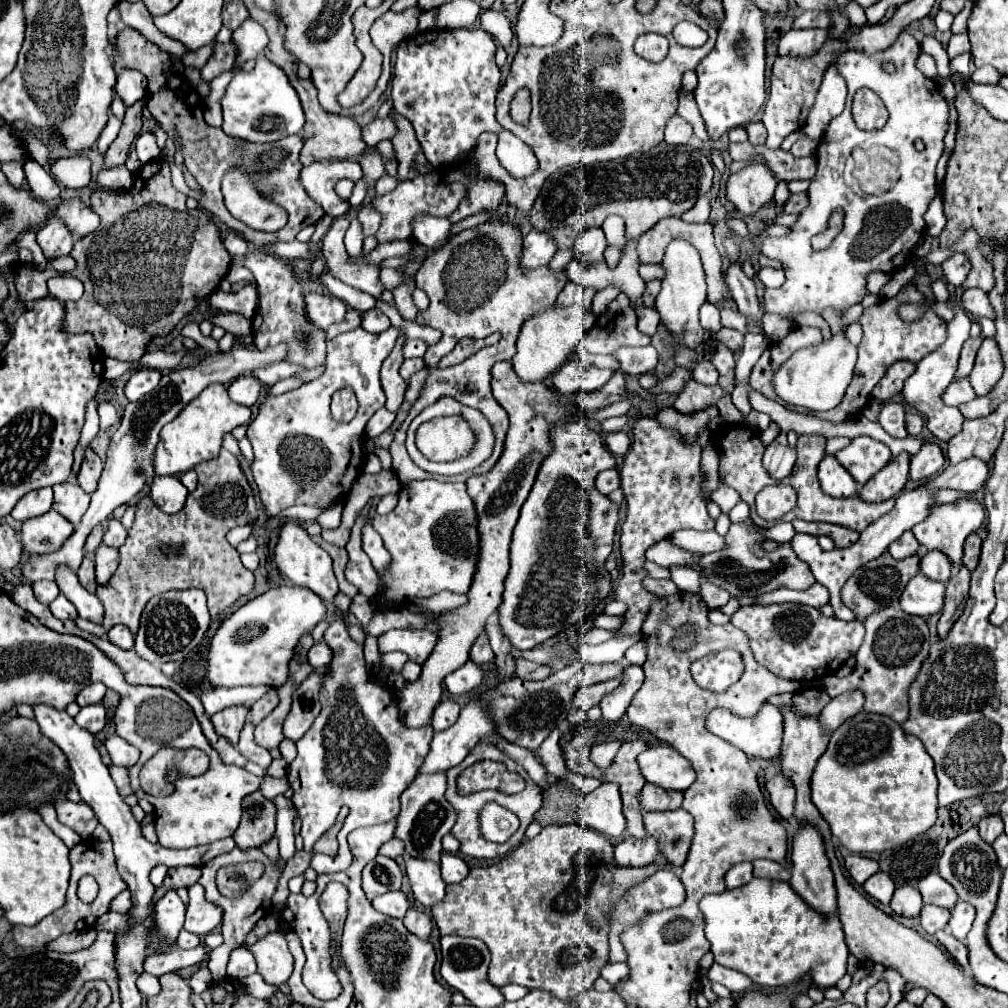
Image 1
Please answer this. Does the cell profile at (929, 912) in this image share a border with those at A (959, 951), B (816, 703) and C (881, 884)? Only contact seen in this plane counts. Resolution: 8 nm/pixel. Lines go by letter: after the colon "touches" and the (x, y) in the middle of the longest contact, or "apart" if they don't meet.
A: touches (939, 930)
B: apart
C: apart

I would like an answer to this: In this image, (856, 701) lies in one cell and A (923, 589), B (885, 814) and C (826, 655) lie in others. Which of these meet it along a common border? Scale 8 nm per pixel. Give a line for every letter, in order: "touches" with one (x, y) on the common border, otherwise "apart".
A: apart
B: touches (845, 720)
C: apart

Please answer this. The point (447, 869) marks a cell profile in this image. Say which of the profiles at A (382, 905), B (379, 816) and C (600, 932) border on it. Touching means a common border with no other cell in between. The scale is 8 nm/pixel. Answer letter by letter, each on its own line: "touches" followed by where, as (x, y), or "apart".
A: apart
B: apart
C: touches (461, 880)

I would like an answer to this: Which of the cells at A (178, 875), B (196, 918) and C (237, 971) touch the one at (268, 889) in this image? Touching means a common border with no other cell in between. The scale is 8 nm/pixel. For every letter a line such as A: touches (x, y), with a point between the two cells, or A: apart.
A: touches (200, 874)
B: touches (211, 903)
C: touches (228, 957)

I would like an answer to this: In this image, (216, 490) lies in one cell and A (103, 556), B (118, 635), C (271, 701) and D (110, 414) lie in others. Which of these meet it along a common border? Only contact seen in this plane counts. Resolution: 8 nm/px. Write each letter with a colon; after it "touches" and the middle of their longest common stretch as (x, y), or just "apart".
A: touches (115, 572)
B: touches (122, 624)
C: apart
D: apart

